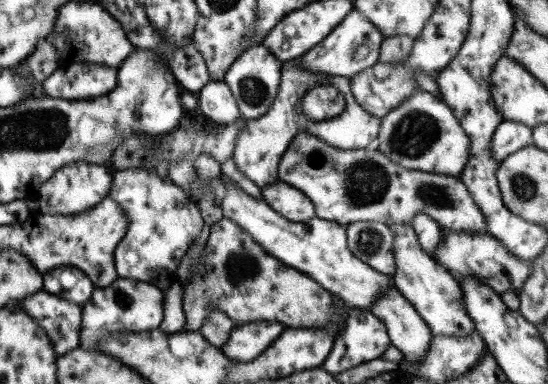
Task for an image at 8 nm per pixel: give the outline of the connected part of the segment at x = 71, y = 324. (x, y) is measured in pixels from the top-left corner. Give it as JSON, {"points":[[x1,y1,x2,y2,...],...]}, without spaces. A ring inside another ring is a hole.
{"points":[[43,290,23,299,19,305,45,330,57,357,80,346,81,305]]}

